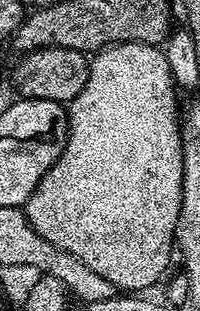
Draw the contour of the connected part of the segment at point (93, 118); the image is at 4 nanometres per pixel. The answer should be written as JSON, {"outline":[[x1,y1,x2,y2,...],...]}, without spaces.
{"outline":[[122,42,101,49,88,62,86,87,82,87,82,91,78,91,76,98,67,106,68,142,66,147,60,158,54,163,54,167,50,167,50,171,46,171,46,175,41,179,39,187,32,192,32,197,26,206,26,214,33,228,50,243,56,244,59,248,73,253,75,256,80,253,80,229,88,229,88,225,72,225,72,217,68,217,68,213,64,213,64,209,72,209,72,193,76,193,76,185,80,185,80,193,92,193,92,221,96,221,96,193,100,193,100,197,104,197,104,193,108,193,108,197,104,197,104,201,112,201,113,197,116,197,116,200,123,199,124,195,132,193,132,225,96,225,96,229,100,228,100,257,84,257,82,261,92,271,96,271,102,279,116,284,120,291,138,291,134,289,150,288,167,271,168,260,174,257,176,224,178,215,182,211,182,139,180,138,182,113,181,110,176,110,176,96,178,96,178,90,172,80,168,60,164,58,163,48,144,45,142,42]]}

